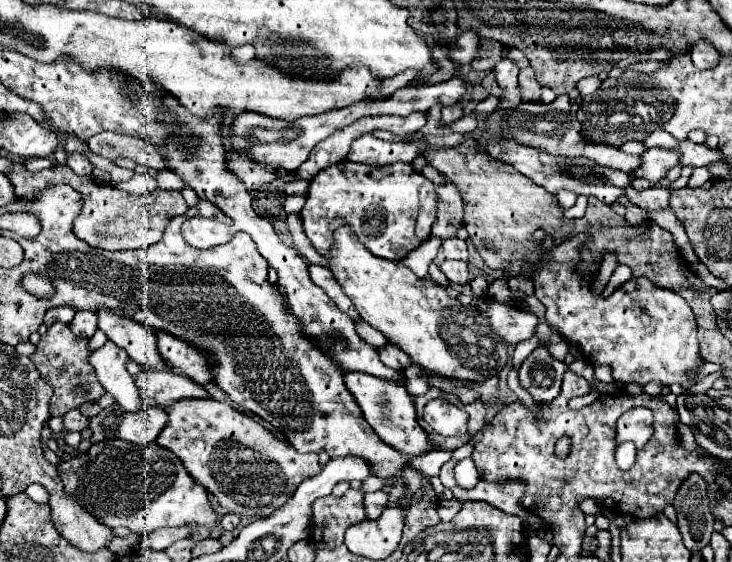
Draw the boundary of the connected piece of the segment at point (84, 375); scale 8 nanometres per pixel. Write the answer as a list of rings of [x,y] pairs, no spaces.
[[[53,323],[47,333],[41,337],[37,345],[37,353],[31,355],[31,361],[35,363],[41,377],[55,389],[51,397],[51,415],[63,417],[67,411],[77,409],[83,403],[95,403],[99,401],[106,391],[95,377],[95,369],[89,365],[89,355],[93,351],[89,349],[89,339],[77,337],[69,325],[65,323]]]

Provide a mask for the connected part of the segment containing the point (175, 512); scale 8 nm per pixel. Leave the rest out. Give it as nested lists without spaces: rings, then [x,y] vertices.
[[[105,439],[99,443],[93,443],[89,451],[81,453],[75,459],[63,461],[59,465],[59,477],[63,481],[65,493],[73,497],[89,515],[93,515],[99,523],[115,529],[115,527],[127,527],[143,537],[153,533],[159,527],[183,527],[183,525],[203,525],[215,531],[215,525],[219,521],[219,515],[215,513],[209,493],[203,485],[199,485],[185,469],[181,459],[171,453],[169,449],[161,447],[159,443],[149,445],[135,445],[123,439]]]

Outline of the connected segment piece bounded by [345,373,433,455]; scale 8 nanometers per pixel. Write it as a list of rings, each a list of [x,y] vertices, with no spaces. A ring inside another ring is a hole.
[[[347,373],[345,387],[353,395],[355,403],[361,407],[365,421],[387,445],[391,445],[393,449],[403,451],[407,455],[419,455],[419,453],[433,449],[427,433],[419,427],[419,423],[415,419],[413,399],[405,391],[403,383],[395,385],[395,381],[379,381],[379,377],[371,377],[365,373]]]

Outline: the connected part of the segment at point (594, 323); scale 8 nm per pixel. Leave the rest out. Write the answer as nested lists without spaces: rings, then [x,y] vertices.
[[[579,233],[575,237],[563,239],[559,245],[555,245],[555,249],[547,251],[547,255],[539,261],[533,273],[535,297],[545,305],[547,323],[559,335],[563,335],[569,345],[579,347],[587,363],[595,367],[609,365],[615,381],[639,385],[647,385],[649,381],[661,381],[663,385],[679,383],[683,387],[695,385],[695,371],[703,365],[703,357],[697,347],[695,317],[687,301],[671,289],[661,289],[653,285],[647,277],[635,277],[631,283],[623,283],[609,297],[595,295],[591,291],[593,277],[579,271],[579,267],[583,265],[583,245],[587,245],[587,241],[591,241],[589,233]]]

